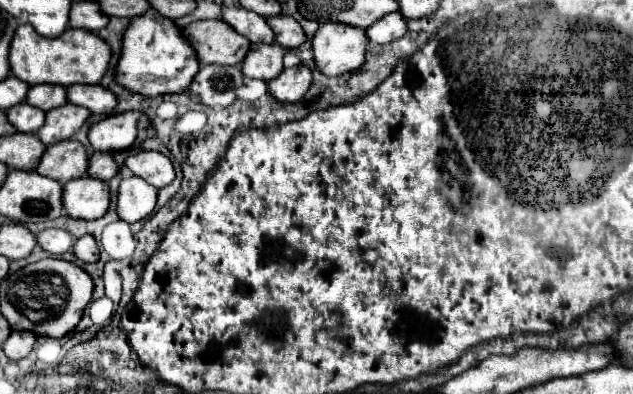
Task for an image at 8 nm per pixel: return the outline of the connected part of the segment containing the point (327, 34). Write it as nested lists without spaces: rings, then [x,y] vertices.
[[[328,22],[316,30],[312,40],[316,68],[326,76],[354,72],[364,64],[366,46],[364,30]]]

